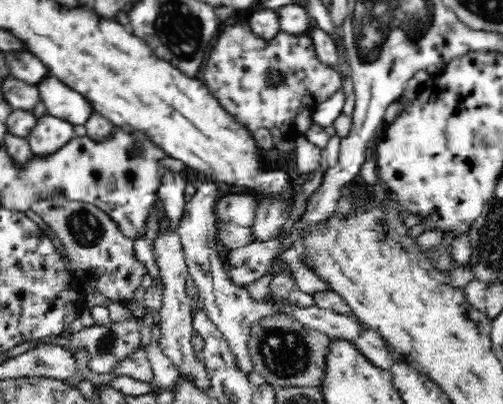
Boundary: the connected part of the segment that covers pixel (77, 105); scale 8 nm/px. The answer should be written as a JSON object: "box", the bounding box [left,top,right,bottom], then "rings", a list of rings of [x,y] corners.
{"box":[35,75,93,126],"rings":[[[52,75],[40,79],[35,86],[48,114],[66,120],[72,126],[85,126],[93,110],[84,96]]]}

